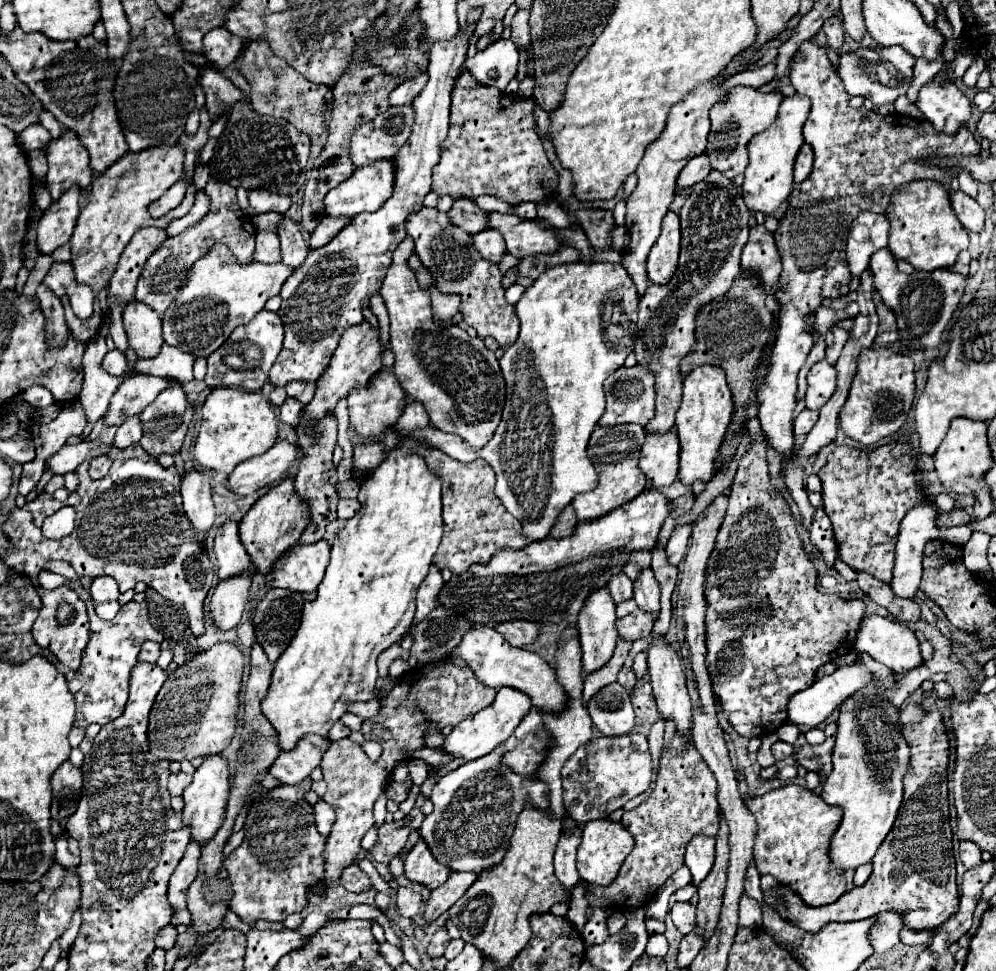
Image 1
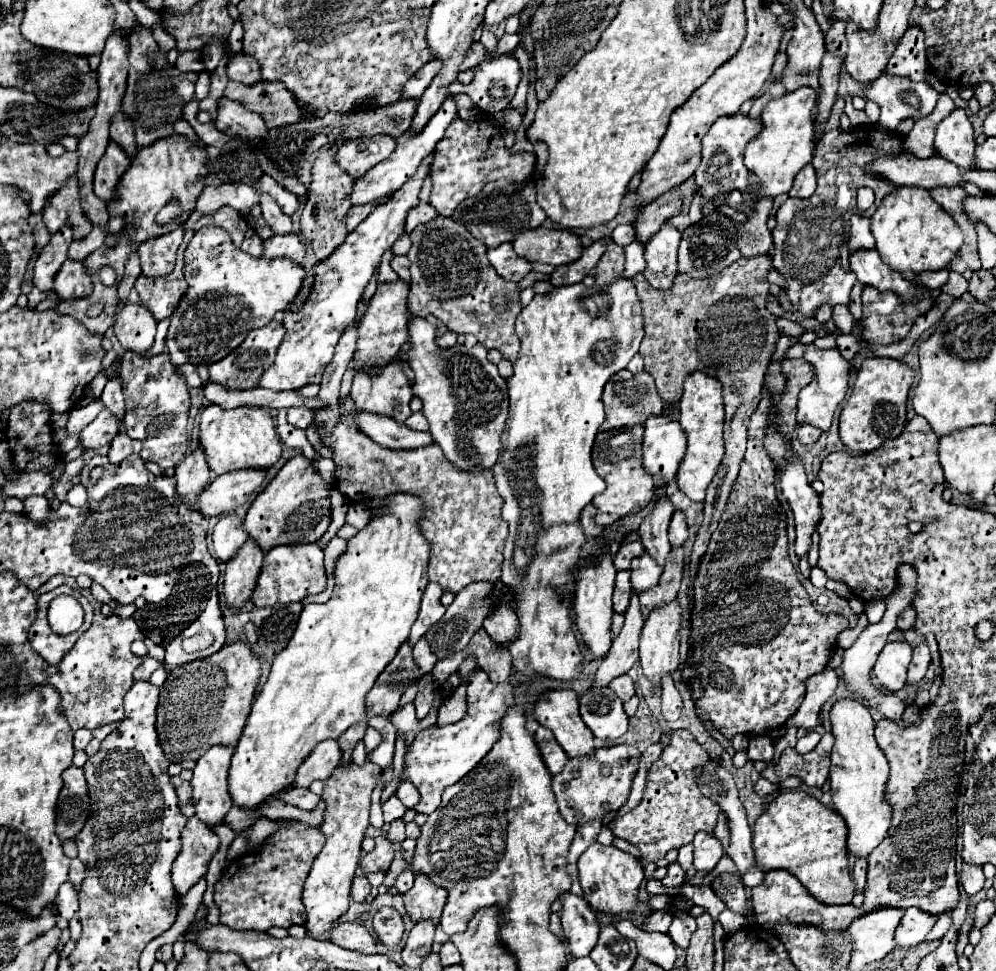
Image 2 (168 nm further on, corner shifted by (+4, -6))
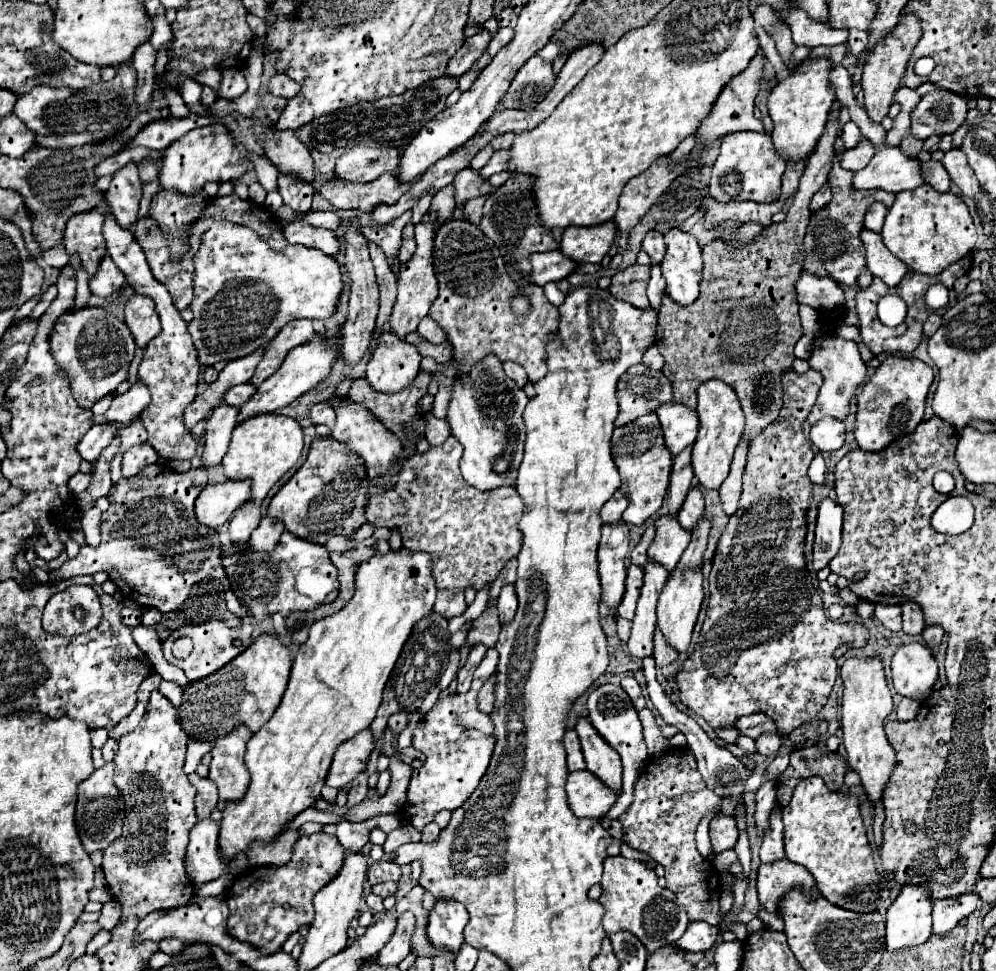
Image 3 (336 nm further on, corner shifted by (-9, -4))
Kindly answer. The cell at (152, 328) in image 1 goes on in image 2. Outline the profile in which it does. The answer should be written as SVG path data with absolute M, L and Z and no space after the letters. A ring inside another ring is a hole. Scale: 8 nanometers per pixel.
M139 304L123 306L115 316L115 336L125 350L145 352L153 346L157 320L153 314Z

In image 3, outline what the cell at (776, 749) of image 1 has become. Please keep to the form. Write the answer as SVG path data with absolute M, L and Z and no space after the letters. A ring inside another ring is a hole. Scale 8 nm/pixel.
M762 734L762 736L758 736L756 738L756 750L760 752L760 754L764 754L764 756L774 756L774 754L778 754L778 750L780 750L780 746L782 746L782 738L778 736L778 734Z

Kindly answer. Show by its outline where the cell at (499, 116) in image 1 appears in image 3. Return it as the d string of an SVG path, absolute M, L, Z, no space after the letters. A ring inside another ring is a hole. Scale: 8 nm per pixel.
M470 166L456 172L452 186L456 190L456 206L464 206L468 200L486 196L490 192L490 182L486 178L482 178L480 172L472 170Z

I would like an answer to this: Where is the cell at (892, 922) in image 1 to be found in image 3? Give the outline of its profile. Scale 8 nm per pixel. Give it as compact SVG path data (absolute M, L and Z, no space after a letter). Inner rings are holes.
M968 892L952 900L936 900L932 908L932 934L950 932L962 918L972 914L978 908L978 896Z

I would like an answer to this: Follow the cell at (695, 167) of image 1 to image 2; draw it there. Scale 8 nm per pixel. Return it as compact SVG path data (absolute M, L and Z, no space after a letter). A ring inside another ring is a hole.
M673 188L671 192L665 192L663 196L659 196L655 202L647 204L641 214L637 216L637 222L633 224L635 226L635 234L637 234L637 240L647 244L655 234L657 230L673 216L681 210L681 196L677 192L679 188Z

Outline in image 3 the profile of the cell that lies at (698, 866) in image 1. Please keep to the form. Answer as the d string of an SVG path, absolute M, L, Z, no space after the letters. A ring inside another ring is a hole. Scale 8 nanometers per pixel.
M724 814L714 816L710 822L710 838L712 838L714 854L732 850L738 842L738 828L734 816L724 816Z

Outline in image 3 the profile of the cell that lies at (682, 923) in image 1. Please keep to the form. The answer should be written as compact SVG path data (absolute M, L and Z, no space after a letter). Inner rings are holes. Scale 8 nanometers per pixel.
M690 922L682 938L676 942L678 948L688 952L706 952L718 940L718 926L710 926L708 922Z

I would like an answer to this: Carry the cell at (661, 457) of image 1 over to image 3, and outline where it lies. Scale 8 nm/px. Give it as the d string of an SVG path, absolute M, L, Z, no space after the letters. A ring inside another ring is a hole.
M668 402L664 406L660 406L656 410L660 424L662 424L662 432L664 432L664 440L666 440L666 448L670 450L672 456L680 454L684 448L692 446L696 436L698 436L698 416L694 410L686 408L684 404L678 402Z

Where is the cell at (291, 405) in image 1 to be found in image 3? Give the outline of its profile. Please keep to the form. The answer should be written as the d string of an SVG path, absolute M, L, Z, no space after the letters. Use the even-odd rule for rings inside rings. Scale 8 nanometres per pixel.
M324 402L314 404L314 406L310 408L308 418L310 418L312 424L324 424L324 426L328 426L328 428L334 426L334 410L332 410L328 404L324 404Z

